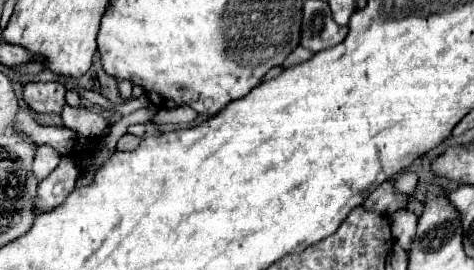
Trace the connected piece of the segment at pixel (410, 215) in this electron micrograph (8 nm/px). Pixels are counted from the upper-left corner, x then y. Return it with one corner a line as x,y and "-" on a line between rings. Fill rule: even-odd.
399,209
391,215
391,231
395,237
395,243
407,249
411,245
411,239
415,237
417,229
417,215
409,209

